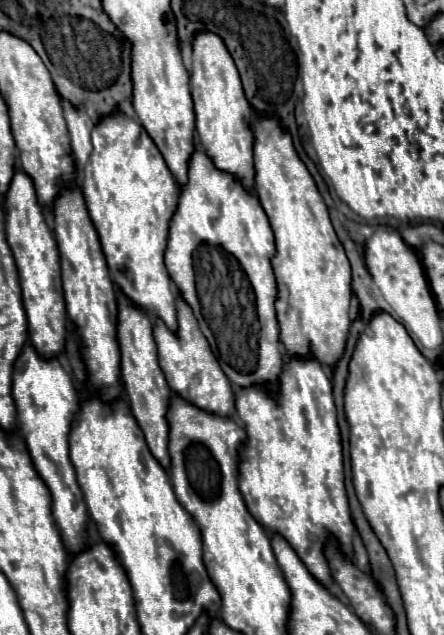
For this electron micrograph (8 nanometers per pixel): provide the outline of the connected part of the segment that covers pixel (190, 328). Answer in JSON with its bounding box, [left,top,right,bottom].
[154,295,234,415]

